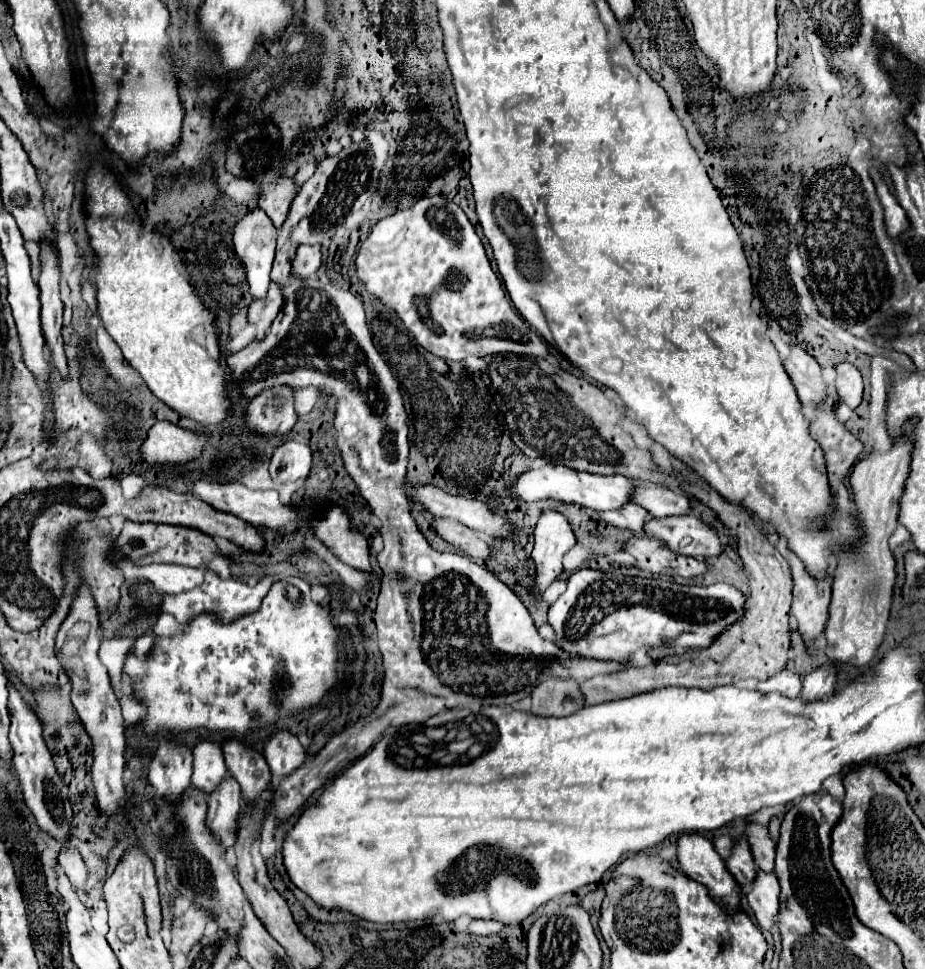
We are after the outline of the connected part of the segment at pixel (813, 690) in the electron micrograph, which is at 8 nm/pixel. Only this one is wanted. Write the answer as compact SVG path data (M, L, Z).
M835 665L827 667L817 667L803 679L803 699L821 699L823 695L829 695L835 689L839 669Z

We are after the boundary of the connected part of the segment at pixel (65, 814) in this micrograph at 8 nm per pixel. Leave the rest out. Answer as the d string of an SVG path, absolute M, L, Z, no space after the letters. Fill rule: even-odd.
M7 681L7 689L9 689L7 709L9 709L9 717L11 717L9 743L13 747L13 767L21 781L25 803L31 809L31 813L35 815L41 829L45 829L57 841L67 841L71 835L71 821L73 821L73 807L67 797L69 791L63 785L63 781L53 765L51 753L43 741L41 721L37 719L35 711L29 707L29 703L23 701L23 697L19 695L19 691L15 689L15 685L11 681Z

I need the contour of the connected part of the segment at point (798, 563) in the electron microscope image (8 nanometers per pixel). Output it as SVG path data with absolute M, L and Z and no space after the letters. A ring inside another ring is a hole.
M781 537L777 543L781 555L787 559L793 577L793 605L791 613L797 617L799 631L809 649L815 647L815 637L823 631L827 621L827 607L831 601L831 579L815 579L805 571L803 561L787 547Z

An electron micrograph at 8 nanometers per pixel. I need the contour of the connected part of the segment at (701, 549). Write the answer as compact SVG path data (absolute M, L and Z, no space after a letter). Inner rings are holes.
M695 515L651 519L651 523L647 523L647 533L663 539L667 547L673 547L673 551L681 555L709 559L725 553L717 529Z

